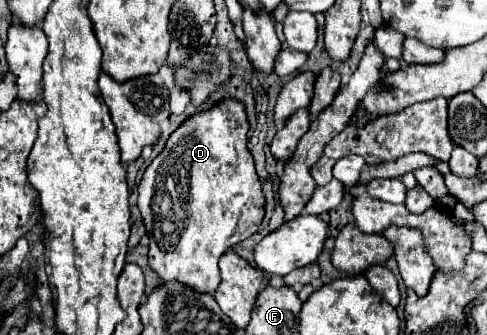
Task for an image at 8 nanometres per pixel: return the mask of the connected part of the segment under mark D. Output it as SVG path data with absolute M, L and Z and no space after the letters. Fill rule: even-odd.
M226 99L210 111L202 111L182 123L166 141L164 151L146 167L138 185L138 209L150 237L148 263L162 283L178 281L196 293L214 295L220 285L220 255L256 233L262 223L266 199L254 171L254 159L246 147L246 133L248 119L244 105L236 99Z

